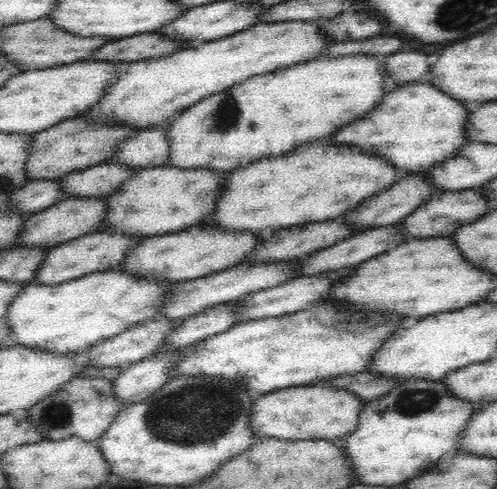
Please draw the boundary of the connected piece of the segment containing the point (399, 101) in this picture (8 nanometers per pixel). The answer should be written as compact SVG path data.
M427 81L400 84L400 88L388 92L370 114L346 124L321 142L354 145L366 154L387 160L401 174L416 174L442 165L469 143L466 124L470 111L462 101L450 97Z

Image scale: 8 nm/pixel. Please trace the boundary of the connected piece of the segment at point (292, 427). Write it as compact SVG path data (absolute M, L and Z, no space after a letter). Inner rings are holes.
M312 385L299 387L289 387L262 396L250 408L248 423L256 438L278 438L282 440L308 440L308 439L328 439L337 441L355 432L360 422L361 406L365 402L360 402L347 392L331 388L330 385Z

